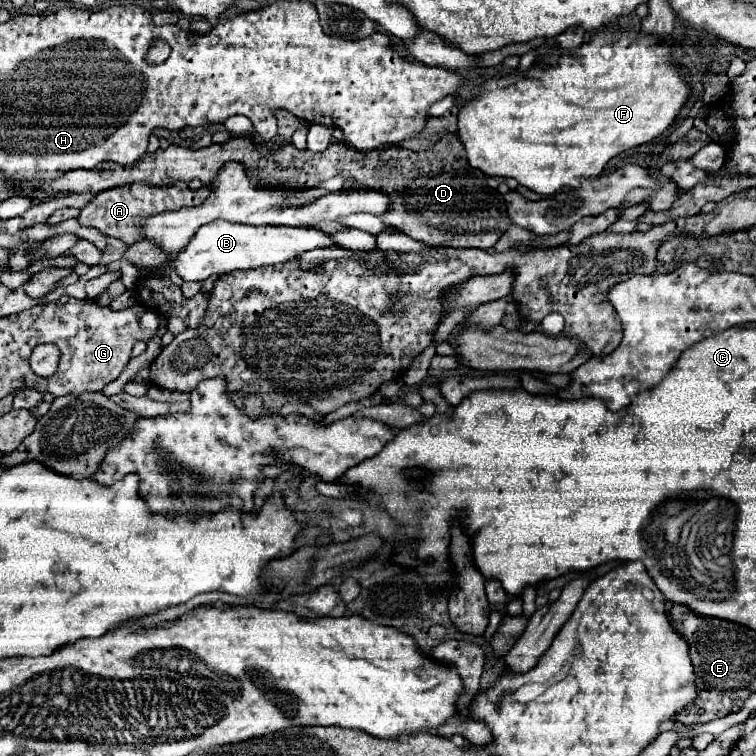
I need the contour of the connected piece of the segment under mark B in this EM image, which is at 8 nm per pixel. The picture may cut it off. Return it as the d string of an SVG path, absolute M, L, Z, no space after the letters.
M213 220L197 230L193 240L185 246L185 252L175 258L173 270L183 280L203 282L209 276L233 272L233 270L249 270L267 264L283 264L289 258L301 256L307 250L333 246L331 238L319 230L311 228L289 228L289 226L253 226L243 222L227 222Z

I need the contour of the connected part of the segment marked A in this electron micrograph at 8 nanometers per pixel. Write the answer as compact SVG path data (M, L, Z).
M177 182L173 186L149 186L149 184L127 184L121 188L111 188L105 192L99 192L95 196L93 202L89 202L83 210L81 216L77 218L79 224L83 226L91 226L101 230L107 236L113 236L121 242L125 242L127 246L143 240L141 236L141 220L145 220L145 216L153 216L157 212L169 212L169 210L177 210L177 208L187 208L187 206L197 206L203 204L209 198L209 188L199 188L199 190L189 190L185 182Z

